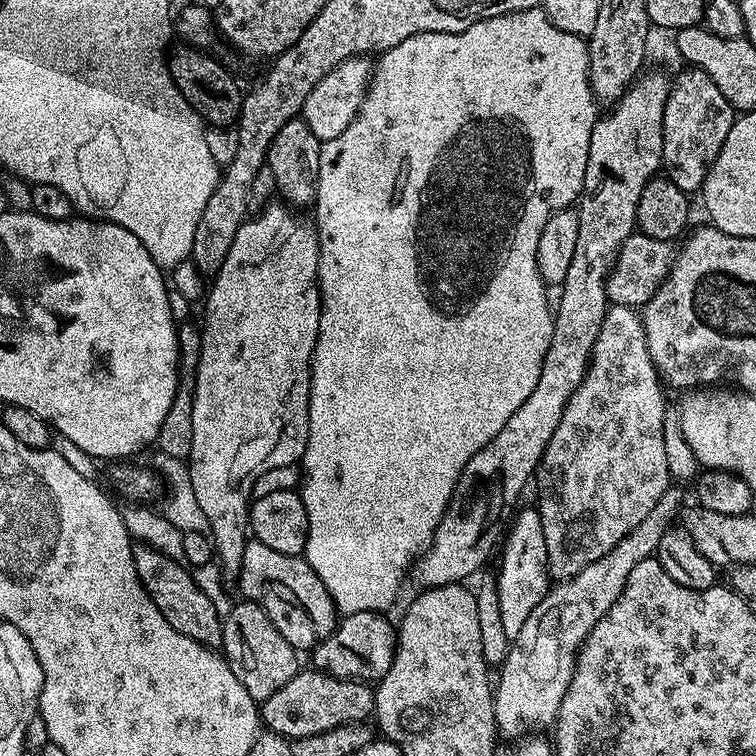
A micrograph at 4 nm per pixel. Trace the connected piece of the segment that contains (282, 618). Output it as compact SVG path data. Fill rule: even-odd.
M252 538L244 548L242 566L238 573L238 581L243 599L260 604L262 610L278 626L278 634L290 642L297 650L317 648L325 640L338 623L336 604L330 598L326 586L322 586L322 578L314 574L314 570L303 555L291 556L278 554L278 550L270 550L261 540Z

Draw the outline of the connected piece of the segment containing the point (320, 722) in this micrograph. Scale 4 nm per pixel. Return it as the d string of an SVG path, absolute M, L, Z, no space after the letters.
M301 670L282 686L282 690L270 694L259 705L263 727L289 740L301 740L326 730L334 730L343 724L359 724L367 721L376 711L374 692L367 683L332 676L319 670Z

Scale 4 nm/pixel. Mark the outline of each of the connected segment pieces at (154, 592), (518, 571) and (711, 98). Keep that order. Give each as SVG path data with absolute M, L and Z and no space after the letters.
M133 543L132 553L134 570L138 570L138 578L146 594L150 594L154 606L162 610L162 618L166 618L166 622L170 622L178 634L186 634L186 638L194 638L194 642L207 648L219 649L224 629L222 612L216 609L215 602L203 592L205 589L202 585L194 582L191 571L183 563L167 557L148 544Z
M535 507L522 508L515 513L514 519L503 537L502 547L498 552L500 572L498 568L495 573L498 602L502 606L502 626L510 638L522 631L526 618L530 618L534 606L538 606L538 602L542 602L542 598L550 587L548 559L546 558L546 534L542 534L542 518Z
M685 67L685 72L671 85L664 111L664 163L667 179L689 194L699 193L704 179L722 146L737 113L725 95L718 90L710 74L697 67Z

